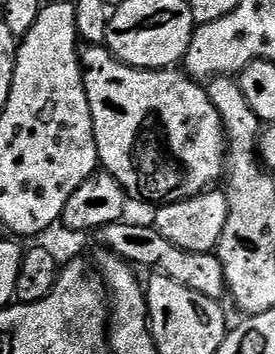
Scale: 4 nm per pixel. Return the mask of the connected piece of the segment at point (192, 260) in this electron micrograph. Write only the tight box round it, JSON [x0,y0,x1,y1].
[99,224,226,301]

